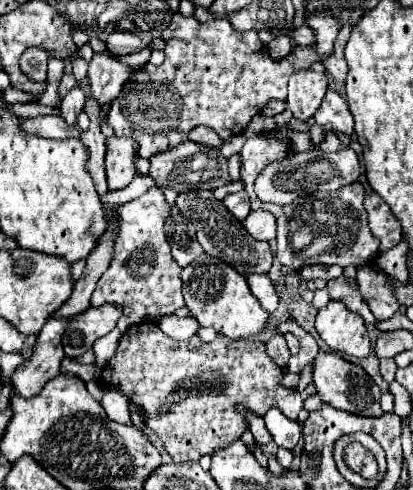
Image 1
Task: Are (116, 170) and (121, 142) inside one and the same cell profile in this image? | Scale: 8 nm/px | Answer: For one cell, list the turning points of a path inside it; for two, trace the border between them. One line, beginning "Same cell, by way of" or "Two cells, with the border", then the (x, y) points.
Same cell, by way of (121, 161)

